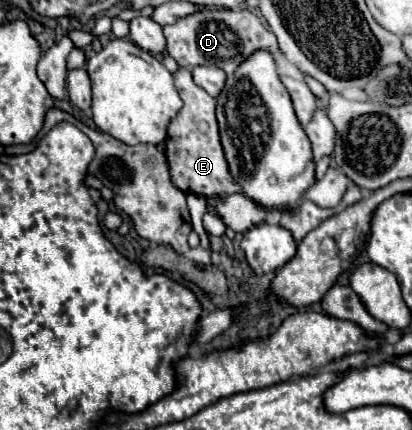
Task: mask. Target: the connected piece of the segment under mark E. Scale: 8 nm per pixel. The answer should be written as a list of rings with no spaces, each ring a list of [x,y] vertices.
[[[179,68],[173,78],[183,100],[183,108],[171,120],[165,138],[165,156],[173,184],[183,192],[193,192],[199,196],[237,192],[237,184],[233,184],[233,178],[229,176],[229,168],[225,164],[225,154],[221,152],[219,128],[215,120],[215,98],[211,98],[193,82],[189,68]]]

